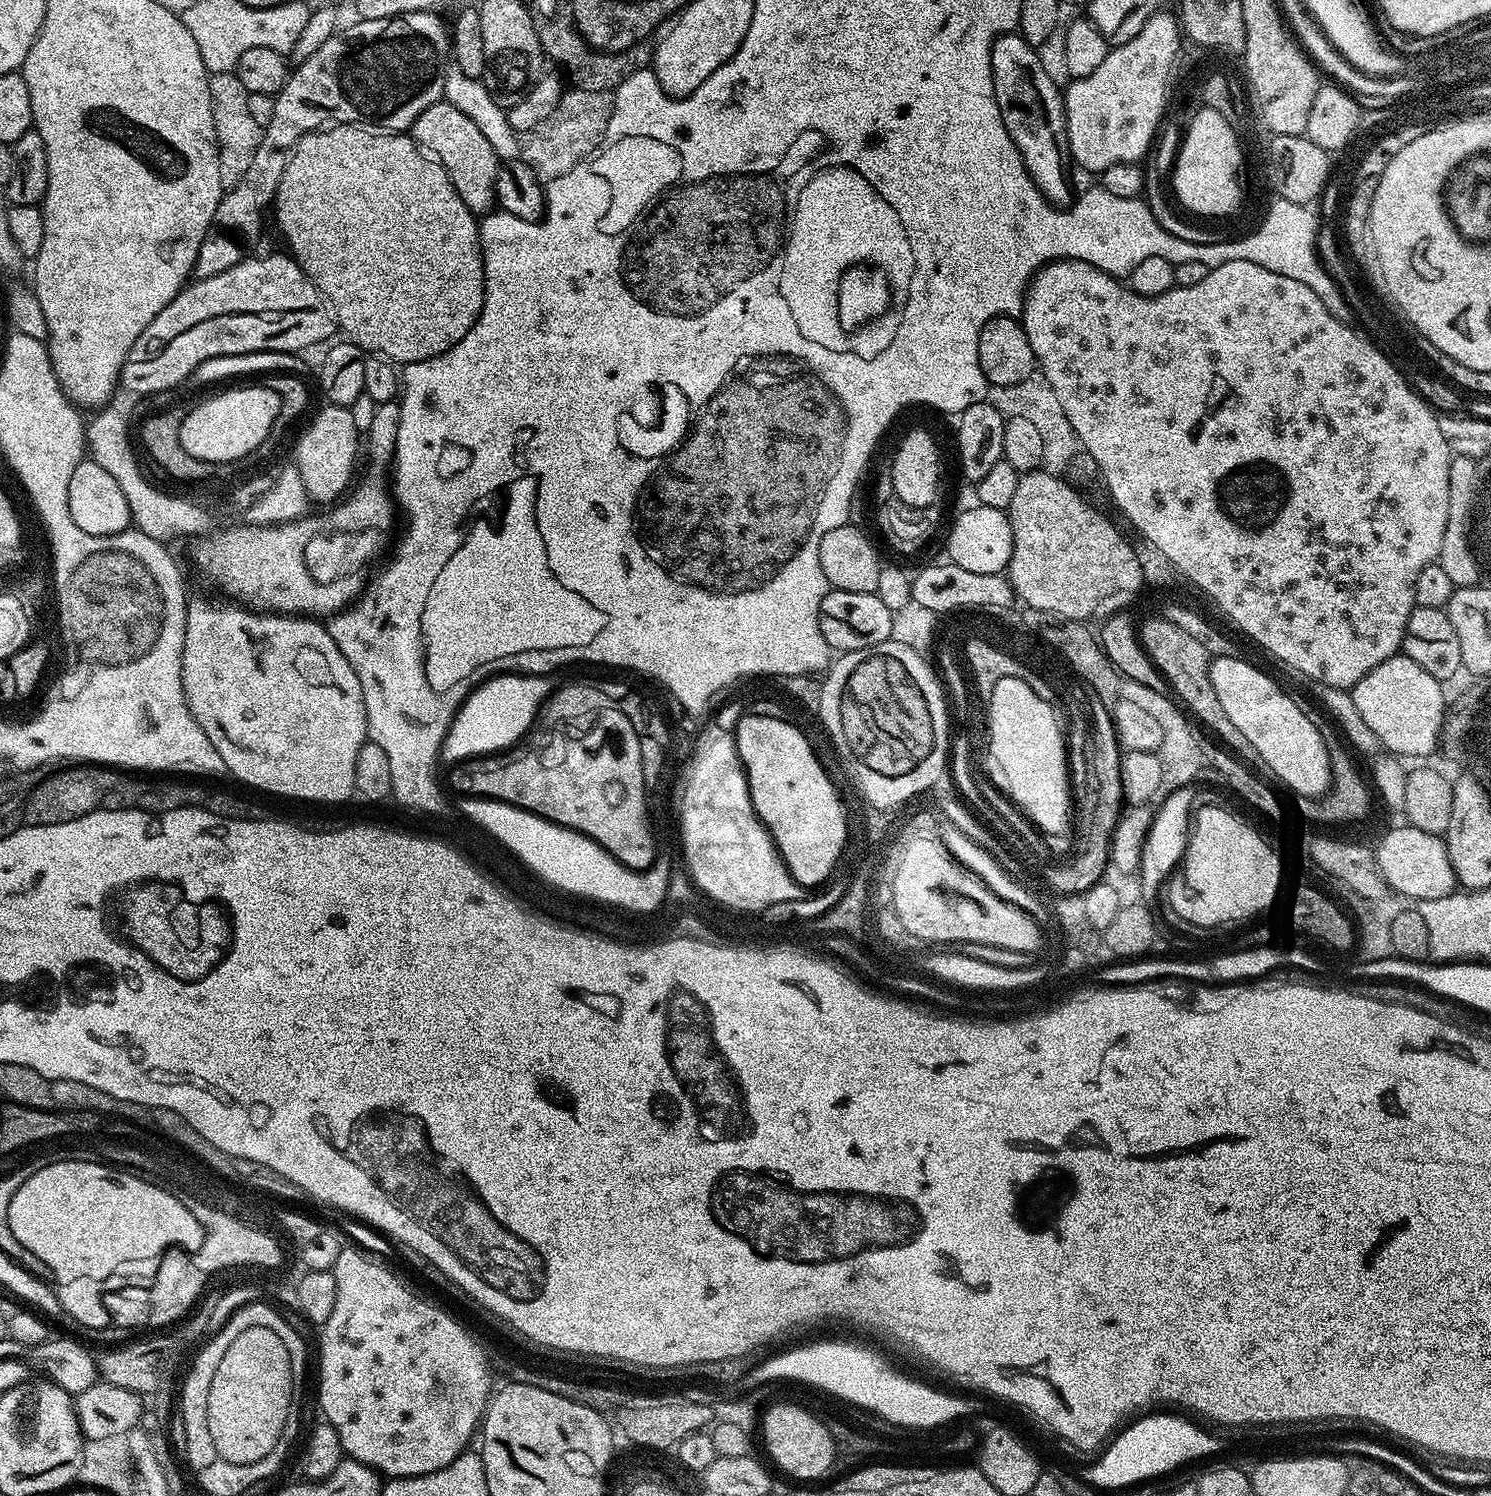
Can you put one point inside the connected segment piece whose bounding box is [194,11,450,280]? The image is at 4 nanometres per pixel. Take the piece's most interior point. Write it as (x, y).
(382, 72)

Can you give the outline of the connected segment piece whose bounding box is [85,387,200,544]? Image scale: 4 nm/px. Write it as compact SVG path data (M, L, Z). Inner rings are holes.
M117 387L108 403L93 415L95 417L92 420L91 418L89 419L85 427L87 453L104 470L113 474L126 496L127 505L130 506L133 525L137 531L146 534L147 537L150 537L151 540L158 544L160 542L168 542L176 536L184 534L188 536L199 535L199 531L192 523L193 518L178 516L178 510L168 510L166 502L162 502L162 500L172 500L175 495L152 486L144 478L138 466L130 442L129 426L132 412L141 402L142 397L135 393L134 390Z

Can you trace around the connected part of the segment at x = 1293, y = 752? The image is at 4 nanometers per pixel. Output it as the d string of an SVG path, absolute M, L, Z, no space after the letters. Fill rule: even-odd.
M1217 656L1215 659L1209 663L1208 669L1210 670L1210 682L1214 682L1214 694L1218 694L1218 702L1222 702L1222 710L1226 710L1226 714L1230 717L1230 722L1234 722L1234 726L1238 726L1238 730L1242 733L1242 738L1246 738L1246 742L1250 742L1253 753L1285 784L1286 787L1292 791L1292 794L1296 796L1322 796L1325 792L1328 791L1332 786L1332 764L1328 760L1328 752L1326 748L1326 742L1323 741L1322 734L1319 733L1319 730L1316 728L1317 721L1313 717L1302 714L1297 701L1291 696L1288 697L1266 673L1263 672L1260 668L1255 668L1252 664L1247 664L1244 661L1244 658L1240 656L1236 657L1220 657Z

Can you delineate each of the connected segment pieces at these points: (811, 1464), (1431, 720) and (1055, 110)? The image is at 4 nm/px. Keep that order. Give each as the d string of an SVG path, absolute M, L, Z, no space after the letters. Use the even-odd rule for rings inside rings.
M783 1402L776 1404L764 1416L764 1444L768 1447L768 1456L788 1476L796 1480L816 1480L824 1476L832 1468L832 1463L838 1459L835 1442L831 1438L831 1427L824 1425L807 1407L798 1403Z
M1397 654L1386 662L1382 662L1374 670L1370 670L1370 674L1363 676L1350 689L1350 693L1354 705L1362 714L1363 721L1366 722L1367 726L1370 726L1371 730L1374 730L1381 745L1389 753L1400 758L1405 758L1404 756L1428 756L1435 748L1437 750L1441 743L1441 732L1446 715L1446 705L1440 685L1441 681L1426 674L1426 670L1422 670L1422 666L1418 666L1418 662L1414 662L1406 655Z
M1009 34L1007 36L998 36L992 44L990 50L990 66L992 67L992 81L994 82L994 94L998 102L998 110L1002 114L1002 122L1006 122L1006 130L1010 134L1010 138L1014 142L1014 146L1018 146L1018 150L1022 154L1022 162L1026 166L1026 170L1030 174L1030 178L1038 186L1038 190L1043 194L1047 200L1052 201L1057 206L1064 206L1069 203L1070 195L1068 196L1068 172L1064 169L1064 160L1066 164L1066 157L1068 156L1068 135L1066 134L1066 114L1064 113L1064 98L1062 95L1061 85L1056 85L1052 81L1052 76L1048 73L1046 65L1040 61L1040 56L1033 45L1027 44L1024 37L1019 34Z

